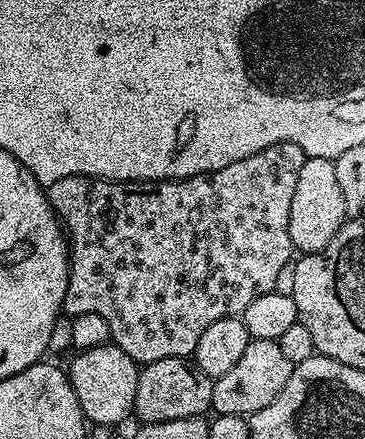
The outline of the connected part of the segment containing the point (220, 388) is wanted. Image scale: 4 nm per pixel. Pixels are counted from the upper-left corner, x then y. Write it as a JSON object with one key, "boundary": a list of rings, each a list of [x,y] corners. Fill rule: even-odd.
{"boundary":[[[251,339],[238,364],[234,364],[234,368],[230,368],[226,376],[213,381],[211,409],[216,414],[226,416],[251,416],[266,408],[266,404],[270,404],[270,400],[274,400],[278,392],[286,388],[286,380],[290,380],[293,365],[293,362],[286,360],[279,341]]]}

